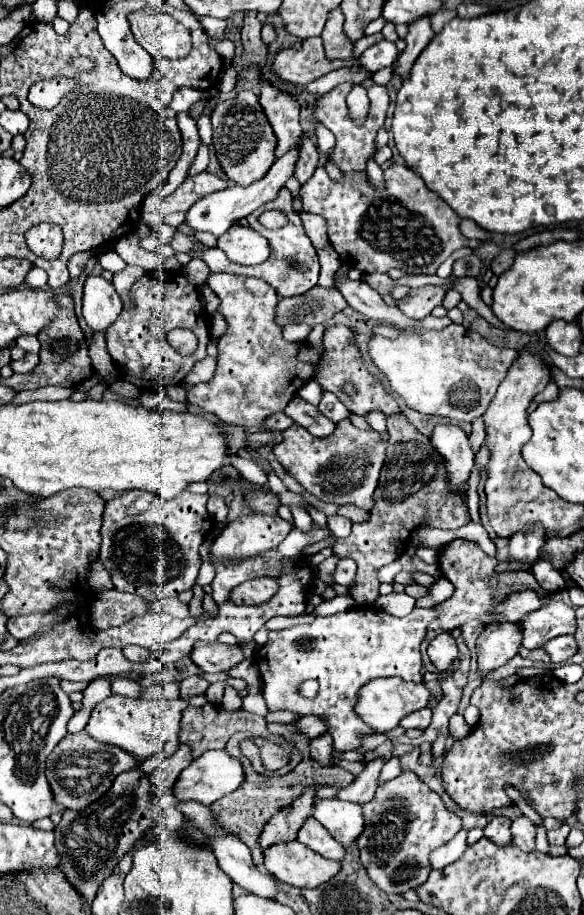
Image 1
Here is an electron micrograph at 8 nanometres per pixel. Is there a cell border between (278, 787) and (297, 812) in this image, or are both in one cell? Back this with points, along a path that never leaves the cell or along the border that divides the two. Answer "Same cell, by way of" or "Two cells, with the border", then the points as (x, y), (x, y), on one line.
Two cells, with the border (262, 831), (265, 824), (278, 811), (281, 811), (281, 808), (292, 804), (292, 801), (297, 796), (300, 796), (306, 787), (322, 786)

